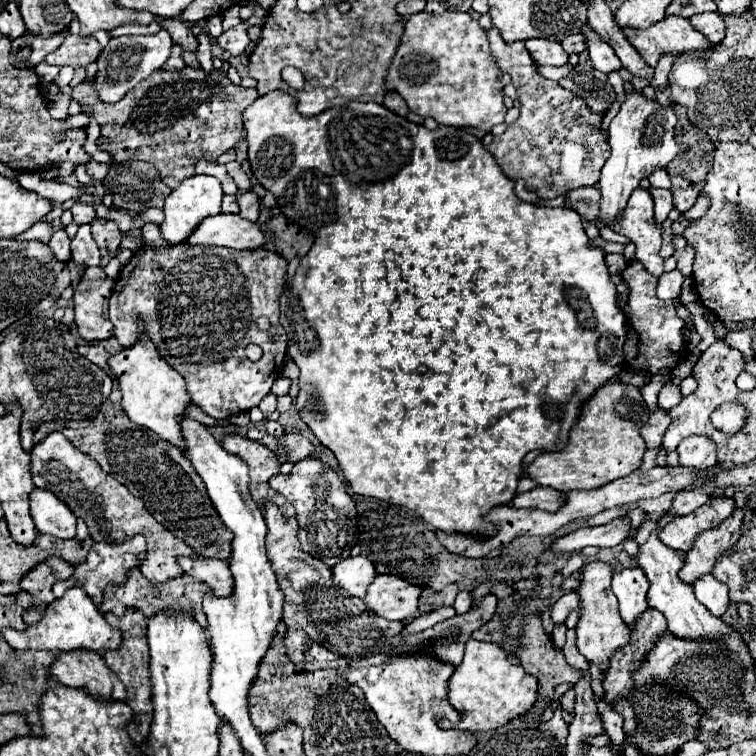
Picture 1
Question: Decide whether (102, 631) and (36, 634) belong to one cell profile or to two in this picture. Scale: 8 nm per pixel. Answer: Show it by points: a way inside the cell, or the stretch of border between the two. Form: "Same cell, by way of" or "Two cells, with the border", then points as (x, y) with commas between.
Same cell, by way of (51, 637)

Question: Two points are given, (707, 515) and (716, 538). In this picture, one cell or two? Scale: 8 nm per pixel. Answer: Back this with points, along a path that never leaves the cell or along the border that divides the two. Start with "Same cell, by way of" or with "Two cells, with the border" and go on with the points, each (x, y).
Two cells, with the border (684, 554), (693, 548), (697, 537), (702, 532), (718, 527), (732, 515), (736, 508)

